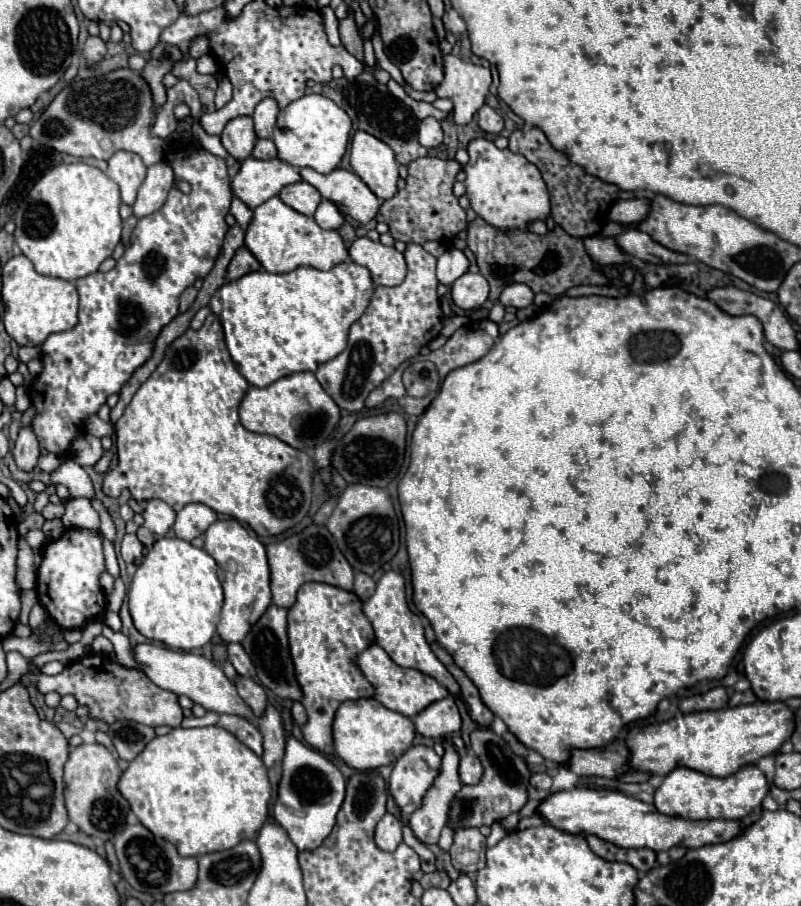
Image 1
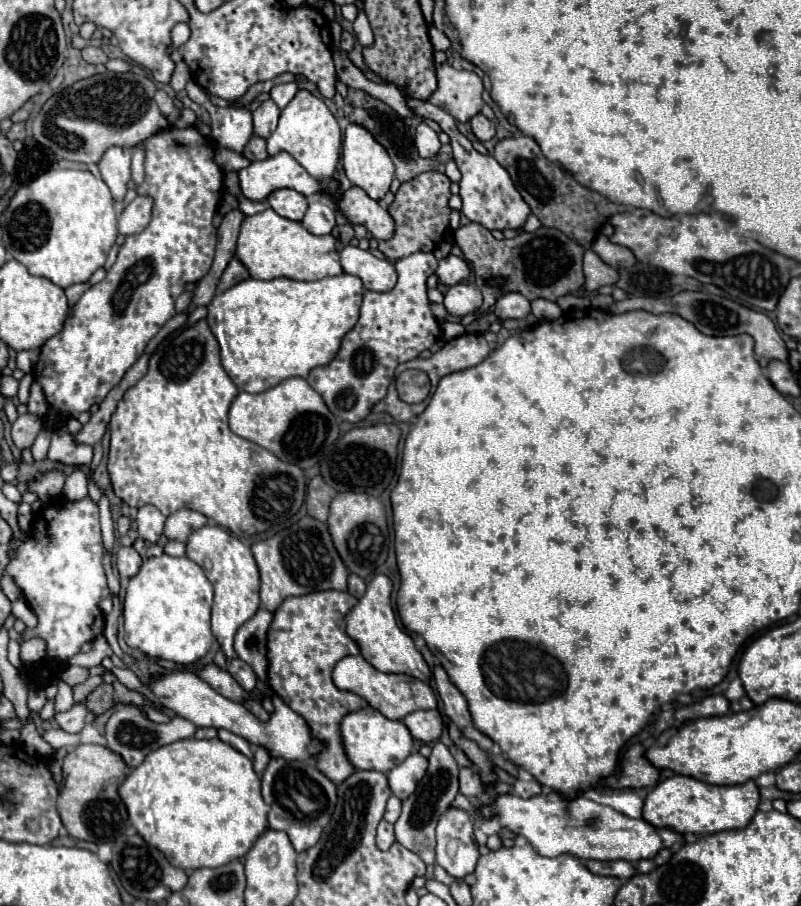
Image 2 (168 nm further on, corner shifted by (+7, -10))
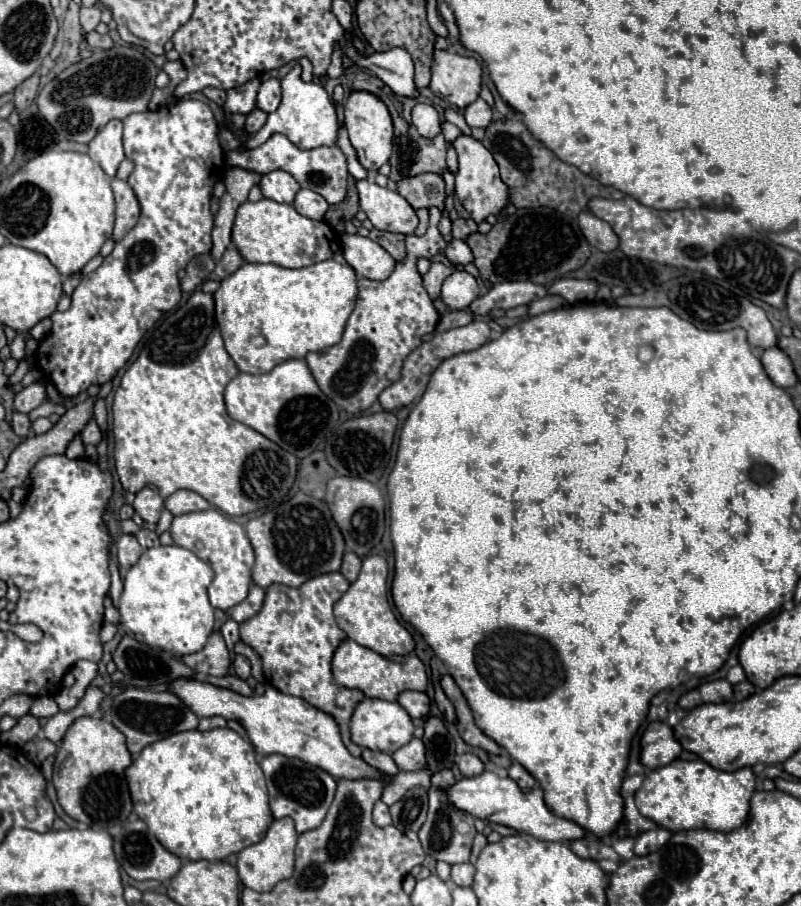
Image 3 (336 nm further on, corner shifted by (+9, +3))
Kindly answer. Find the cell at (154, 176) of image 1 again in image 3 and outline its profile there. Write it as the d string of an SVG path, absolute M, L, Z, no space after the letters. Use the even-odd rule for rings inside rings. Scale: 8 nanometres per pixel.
M112 178L112 192L116 198L116 224L114 224L114 240L120 240L134 224L138 222L140 216L140 204L138 198L134 196L134 190L126 180Z

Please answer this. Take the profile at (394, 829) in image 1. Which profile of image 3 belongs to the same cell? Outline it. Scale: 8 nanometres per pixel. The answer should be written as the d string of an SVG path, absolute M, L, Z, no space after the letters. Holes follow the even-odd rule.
M378 800L376 806L374 806L374 824L380 826L380 828L392 824L392 818L390 818L390 812L388 812L388 806L386 806L382 800Z

